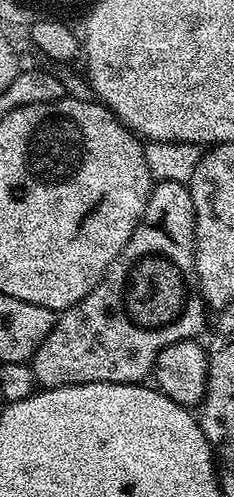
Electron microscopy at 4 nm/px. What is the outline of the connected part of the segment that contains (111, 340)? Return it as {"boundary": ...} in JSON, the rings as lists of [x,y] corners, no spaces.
{"boundary":[[[161,181],[153,184],[152,194],[148,200],[144,217],[141,219],[139,227],[134,231],[134,235],[130,235],[126,247],[122,247],[120,254],[108,264],[104,278],[96,284],[94,291],[90,291],[90,295],[86,295],[76,305],[63,310],[57,316],[55,327],[50,331],[50,335],[46,335],[46,339],[40,344],[36,354],[32,356],[30,368],[35,384],[46,389],[57,389],[63,385],[81,385],[82,383],[135,385],[143,382],[145,380],[144,376],[147,373],[149,376],[155,370],[158,354],[166,347],[170,347],[170,343],[191,341],[201,336],[199,333],[203,331],[208,316],[210,316],[210,310],[204,304],[203,295],[200,294],[200,280],[196,274],[196,216],[194,215],[194,203],[190,199],[190,191],[187,185],[182,183]]]}

